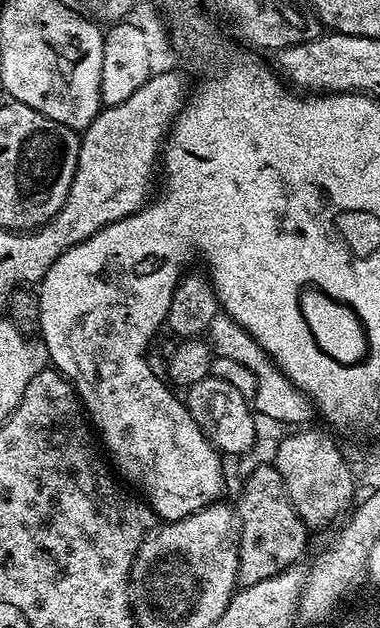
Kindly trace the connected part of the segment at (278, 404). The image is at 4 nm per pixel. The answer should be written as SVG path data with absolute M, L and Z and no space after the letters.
M225 314L212 320L212 324L206 333L206 340L211 353L222 359L234 360L238 364L244 364L245 367L255 372L255 375L264 380L264 385L259 387L259 391L254 394L252 399L253 409L262 415L271 416L283 425L298 426L309 418L312 410L309 399L304 393L293 386L282 374L278 367L272 365L265 355L258 354L257 346L249 333L241 326L238 326L233 320Z

